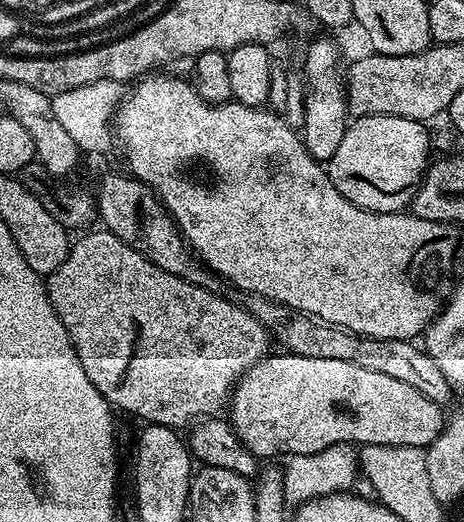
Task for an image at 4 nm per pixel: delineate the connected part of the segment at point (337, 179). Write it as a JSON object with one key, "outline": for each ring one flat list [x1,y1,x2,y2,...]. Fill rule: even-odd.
{"outline":[[393,115,354,118,333,159,325,165,333,187,337,187,349,203,365,211,397,213,406,210,429,168,427,156,431,153,431,141,427,138,427,129,424,122]]}

